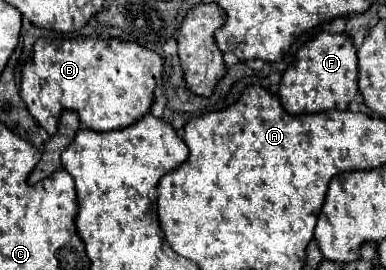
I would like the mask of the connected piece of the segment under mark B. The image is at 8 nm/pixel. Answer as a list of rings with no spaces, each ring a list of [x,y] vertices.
[[[76,36],[76,38],[38,38],[34,44],[32,60],[22,68],[22,82],[20,82],[20,96],[28,106],[28,112],[38,120],[38,124],[48,132],[54,134],[58,128],[58,120],[62,110],[74,110],[80,118],[84,128],[96,132],[110,132],[124,126],[134,124],[142,118],[152,100],[154,100],[154,86],[162,74],[162,58],[142,48],[136,42],[126,42],[118,38],[94,38],[94,36]]]

